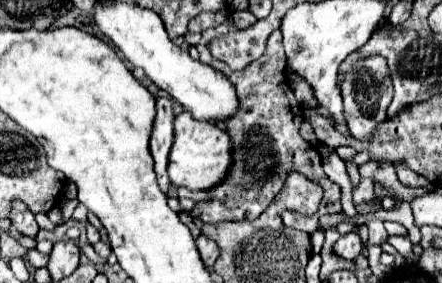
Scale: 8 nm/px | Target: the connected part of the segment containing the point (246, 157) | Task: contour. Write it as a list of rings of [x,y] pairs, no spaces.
[[[228,23],[218,25],[212,35],[210,29],[202,31],[202,39],[196,45],[200,53],[200,61],[206,65],[212,65],[216,71],[220,71],[224,77],[230,79],[230,83],[236,87],[238,95],[238,111],[224,119],[226,131],[232,141],[232,163],[226,171],[226,177],[208,189],[212,195],[210,201],[198,201],[192,209],[192,217],[202,219],[204,223],[220,223],[220,221],[242,221],[242,219],[256,219],[272,201],[272,197],[282,189],[286,173],[288,171],[302,171],[306,177],[314,183],[318,183],[324,189],[324,197],[320,203],[320,209],[314,217],[302,217],[294,213],[284,213],[282,219],[288,227],[302,229],[306,233],[314,233],[318,229],[318,217],[324,213],[340,213],[340,187],[332,183],[324,169],[322,169],[322,157],[310,143],[306,143],[298,129],[302,123],[302,107],[296,101],[288,79],[286,79],[286,55],[282,51],[282,33],[276,29],[266,43],[266,51],[260,59],[246,65],[242,71],[232,71],[228,65],[216,61],[212,53],[208,53],[210,39],[218,35],[228,33]]]

